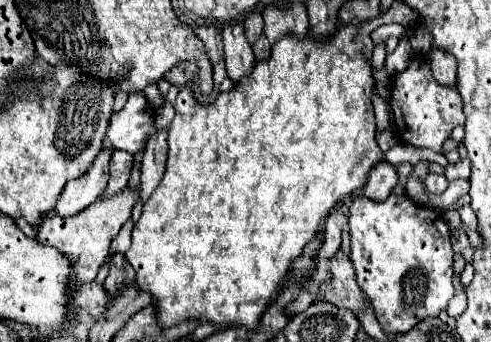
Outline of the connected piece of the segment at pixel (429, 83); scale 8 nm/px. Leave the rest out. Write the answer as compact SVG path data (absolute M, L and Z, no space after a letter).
M413 57L409 67L393 77L391 109L395 127L399 129L399 135L405 143L425 147L437 153L443 151L443 143L451 137L451 131L465 121L459 91L455 87L439 85L431 75L429 61L425 57Z

